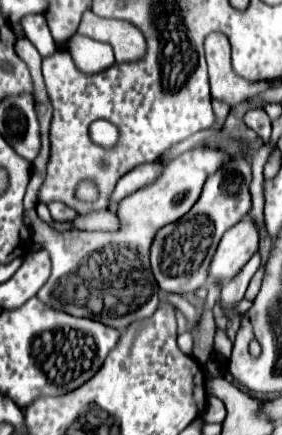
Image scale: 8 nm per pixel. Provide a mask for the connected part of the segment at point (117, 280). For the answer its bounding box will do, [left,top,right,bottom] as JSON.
[24,146,229,332]

